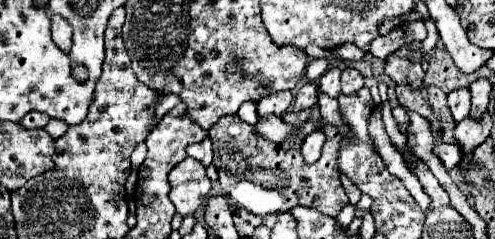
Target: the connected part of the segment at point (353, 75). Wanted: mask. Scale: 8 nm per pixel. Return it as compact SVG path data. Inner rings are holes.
M344 69L342 71L342 93L352 95L362 87L364 87L364 77L356 69Z

